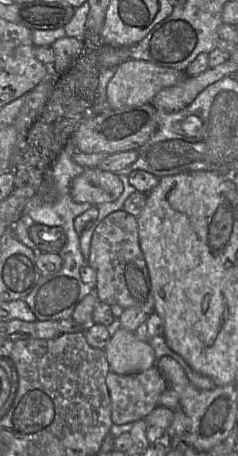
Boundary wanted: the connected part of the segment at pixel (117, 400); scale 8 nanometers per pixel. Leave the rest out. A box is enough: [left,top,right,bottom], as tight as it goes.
[106,365,168,425]

